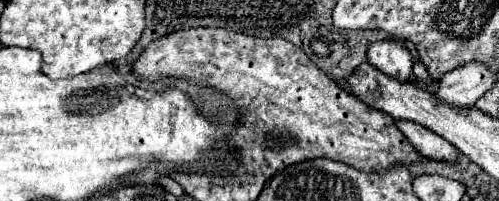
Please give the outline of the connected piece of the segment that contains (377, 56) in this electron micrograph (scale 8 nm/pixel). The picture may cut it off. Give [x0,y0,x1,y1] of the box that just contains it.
[367,42,413,82]

